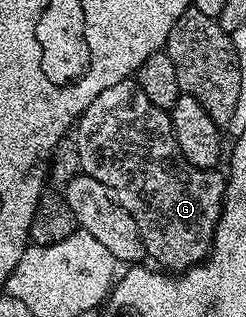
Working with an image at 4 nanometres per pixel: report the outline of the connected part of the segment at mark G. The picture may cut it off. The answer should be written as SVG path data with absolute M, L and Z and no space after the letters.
M125 80L116 86L108 86L108 90L99 94L92 106L82 112L76 125L77 132L74 144L78 147L78 164L82 167L79 169L85 175L96 178L96 182L106 187L118 205L132 214L145 255L151 256L159 269L177 274L185 272L194 264L201 264L209 257L226 197L226 176L212 168L192 166L192 162L184 158L167 109L152 106L152 102L148 102L148 94L140 90L137 82Z

